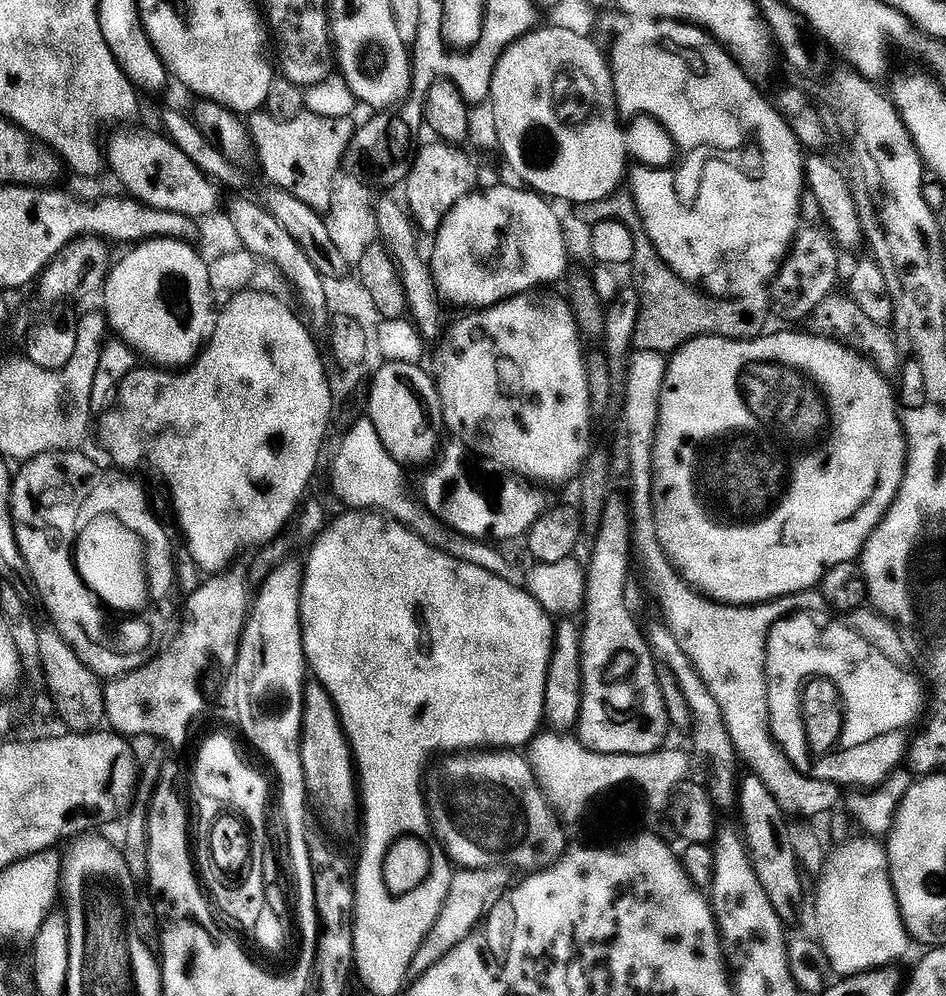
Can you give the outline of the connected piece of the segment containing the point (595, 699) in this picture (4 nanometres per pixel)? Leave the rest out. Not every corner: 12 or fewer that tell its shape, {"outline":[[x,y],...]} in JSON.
{"outline":[[582,624],[578,738],[661,751],[668,704],[639,624]]}

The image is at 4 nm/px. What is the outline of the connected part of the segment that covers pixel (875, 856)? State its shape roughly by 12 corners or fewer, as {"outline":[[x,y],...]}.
{"outline":[[849,838],[844,888],[814,910],[840,978],[910,945],[887,847]]}

